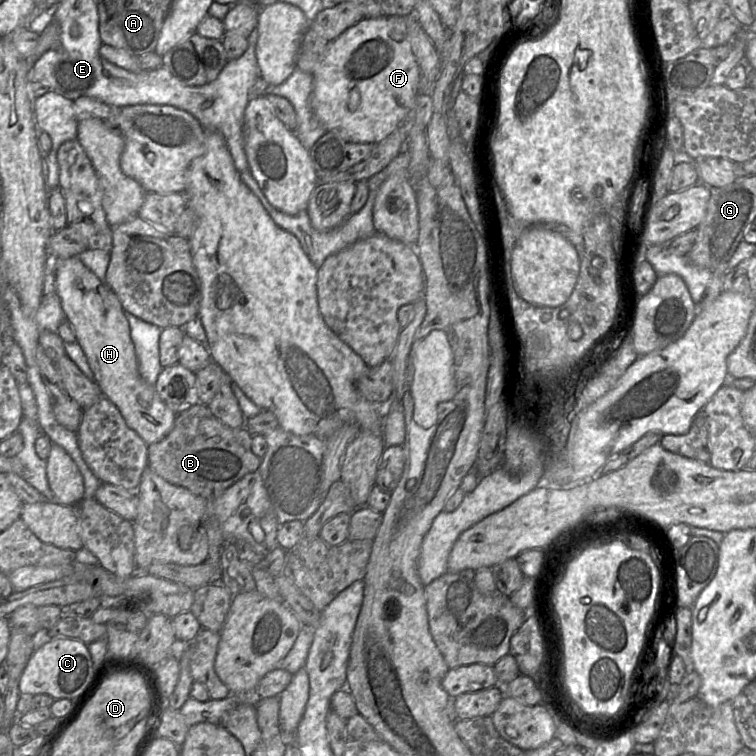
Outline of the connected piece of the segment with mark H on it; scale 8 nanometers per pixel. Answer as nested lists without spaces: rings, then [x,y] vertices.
[[[78,258],[53,259],[54,290],[66,320],[81,346],[94,381],[103,396],[119,410],[127,426],[147,444],[161,441],[171,431],[177,413],[167,406],[155,390],[139,374],[134,344],[122,305],[106,282],[100,280]]]

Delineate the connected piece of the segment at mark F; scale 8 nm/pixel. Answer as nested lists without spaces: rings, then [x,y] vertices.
[[[405,16],[363,18],[329,42],[324,58],[313,73],[311,107],[326,131],[338,131],[352,143],[378,144],[389,136],[414,107],[421,90],[421,70],[412,51]]]

